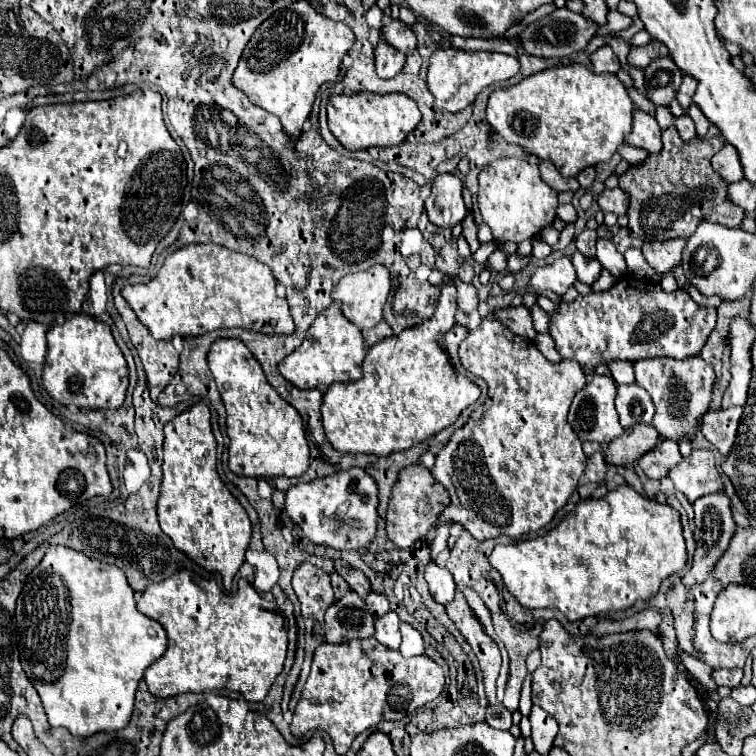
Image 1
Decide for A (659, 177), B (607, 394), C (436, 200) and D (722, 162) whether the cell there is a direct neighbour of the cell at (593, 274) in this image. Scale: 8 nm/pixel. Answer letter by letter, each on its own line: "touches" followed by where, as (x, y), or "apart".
A: apart
B: apart
C: apart
D: apart

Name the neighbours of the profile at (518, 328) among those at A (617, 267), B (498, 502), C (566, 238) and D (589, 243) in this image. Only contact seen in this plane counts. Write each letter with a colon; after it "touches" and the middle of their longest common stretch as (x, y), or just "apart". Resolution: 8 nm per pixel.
A: apart
B: touches (510, 330)
C: apart
D: apart

